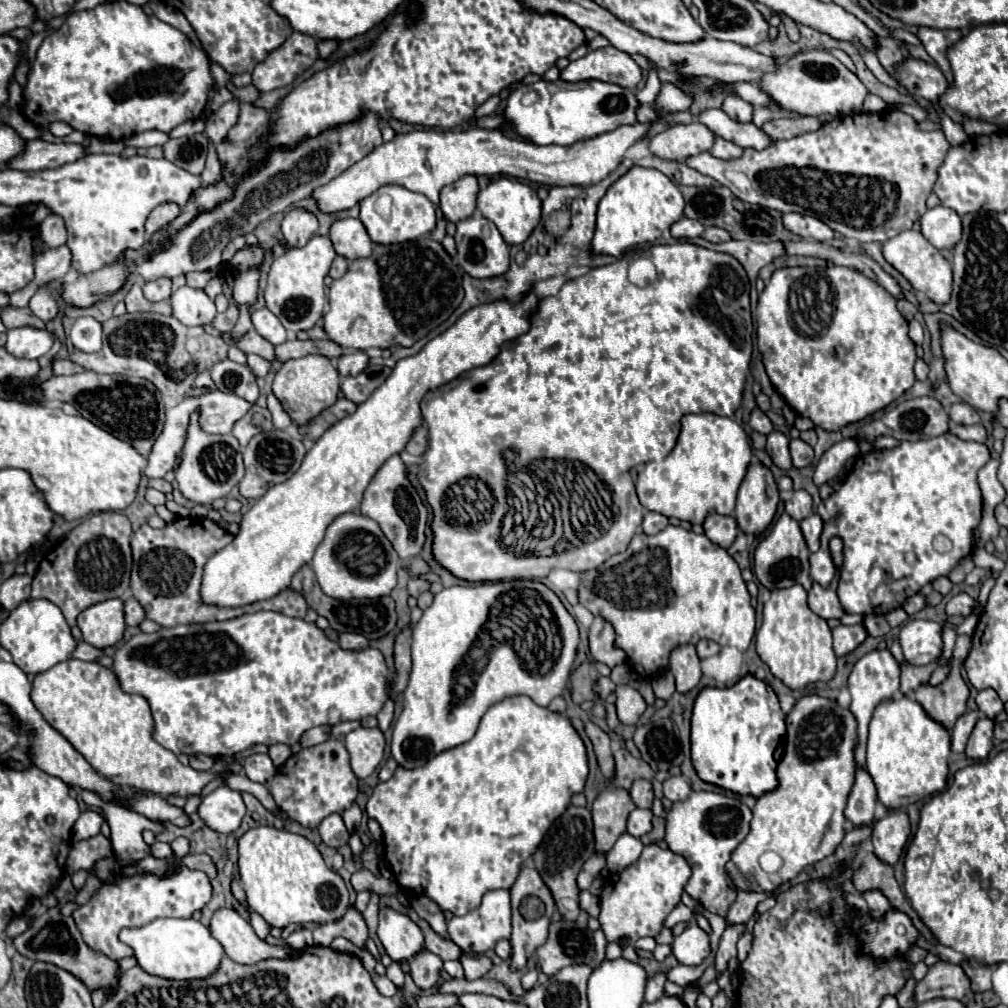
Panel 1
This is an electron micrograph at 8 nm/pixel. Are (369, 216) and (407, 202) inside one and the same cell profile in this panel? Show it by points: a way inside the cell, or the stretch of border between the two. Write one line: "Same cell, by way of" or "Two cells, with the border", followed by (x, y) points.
Same cell, by way of (374, 197), (380, 192), (396, 192)

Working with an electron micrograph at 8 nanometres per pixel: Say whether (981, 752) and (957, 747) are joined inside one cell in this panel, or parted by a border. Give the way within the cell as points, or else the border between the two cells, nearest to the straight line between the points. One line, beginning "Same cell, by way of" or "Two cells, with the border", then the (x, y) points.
Two cells, with the border (965, 753), (965, 748), (968, 739), (970, 738), (970, 735), (972, 734), (974, 727), (976, 726), (976, 721), (979, 719), (980, 715)

